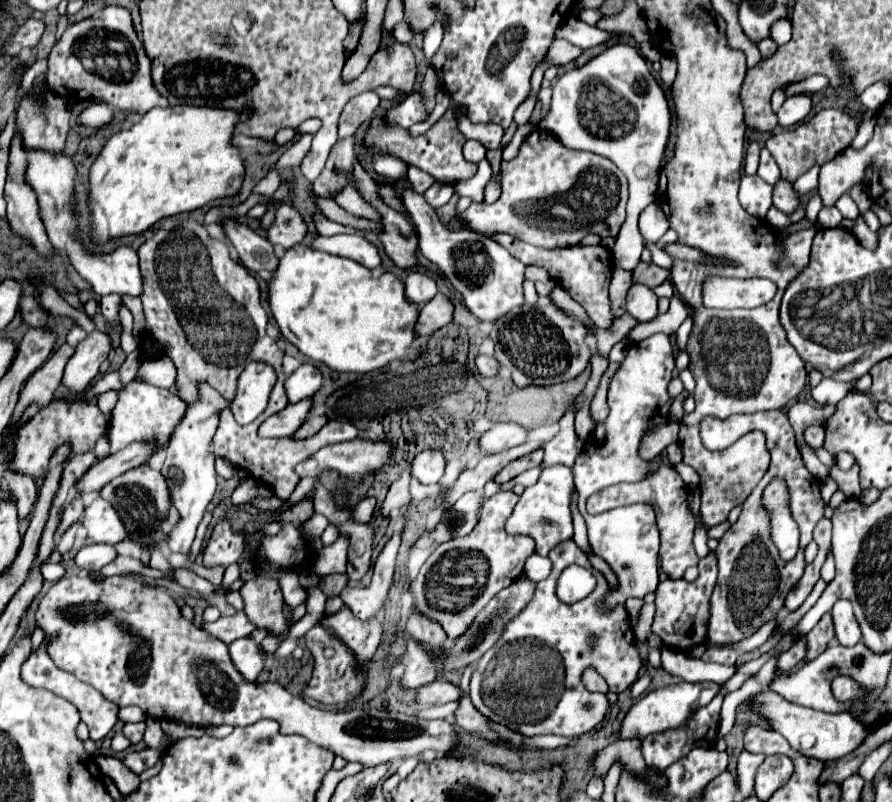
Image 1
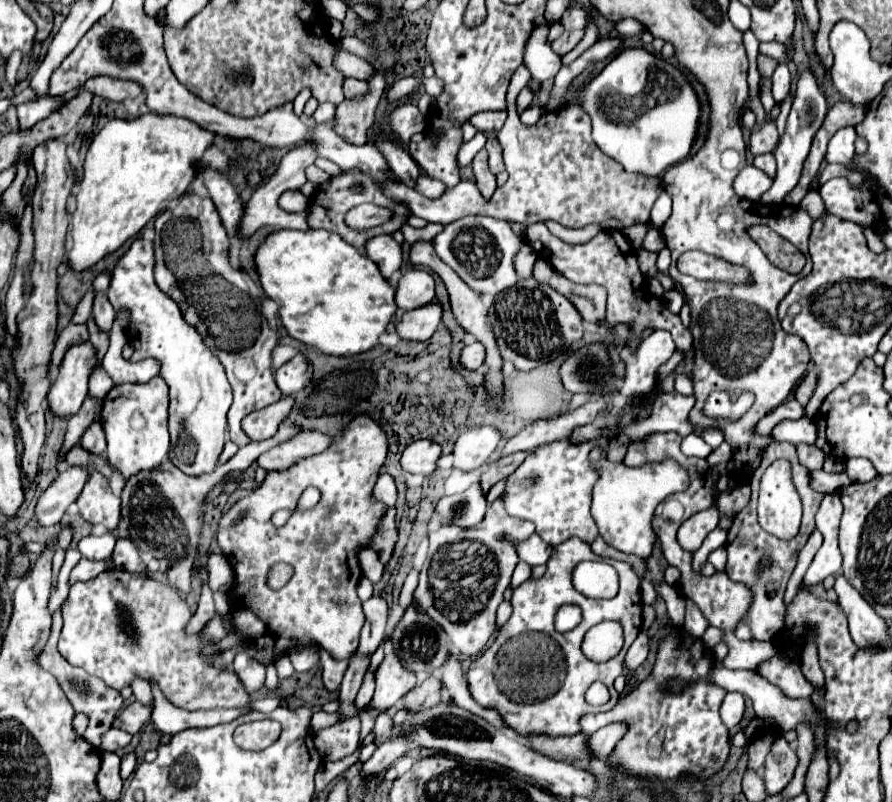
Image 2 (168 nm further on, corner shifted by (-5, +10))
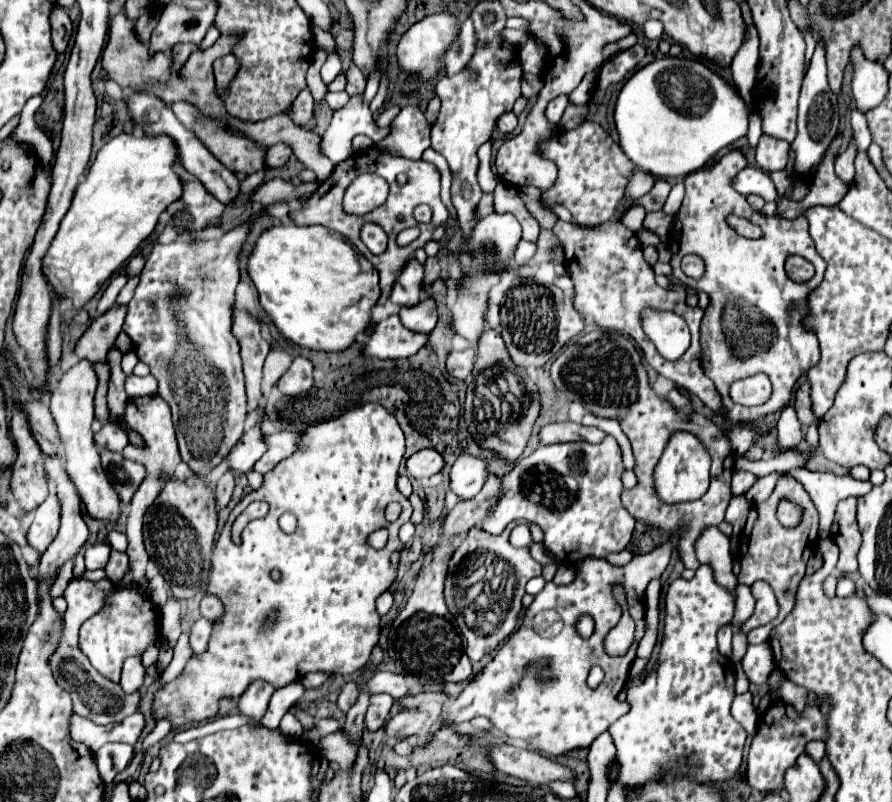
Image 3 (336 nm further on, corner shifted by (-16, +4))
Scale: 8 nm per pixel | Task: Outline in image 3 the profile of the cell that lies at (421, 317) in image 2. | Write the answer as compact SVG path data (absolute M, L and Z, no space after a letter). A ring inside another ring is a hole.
M392 315L386 321L380 321L376 325L370 341L366 343L364 353L372 357L386 357L386 359L412 357L426 343L428 343L428 335L420 335L406 329L400 317Z

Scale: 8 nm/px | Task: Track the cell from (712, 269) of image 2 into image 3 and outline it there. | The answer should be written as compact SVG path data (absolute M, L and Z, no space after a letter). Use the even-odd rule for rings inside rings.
M684 255L682 271L692 279L700 279L700 275L704 275L704 261L698 255Z

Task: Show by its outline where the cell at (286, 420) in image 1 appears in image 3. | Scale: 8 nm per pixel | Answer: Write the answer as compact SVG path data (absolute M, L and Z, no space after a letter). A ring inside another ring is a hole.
M258 423L258 425L254 425L250 431L246 431L242 435L242 439L236 443L232 453L228 455L230 469L234 469L236 473L250 471L254 467L254 463L264 455L266 449L268 449L268 445L264 441L262 425Z

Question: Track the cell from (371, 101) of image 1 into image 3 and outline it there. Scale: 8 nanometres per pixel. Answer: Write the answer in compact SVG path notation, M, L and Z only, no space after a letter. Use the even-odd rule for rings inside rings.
M352 63L346 75L348 75L348 85L346 85L348 95L362 95L366 89L366 77L362 75L362 71Z

